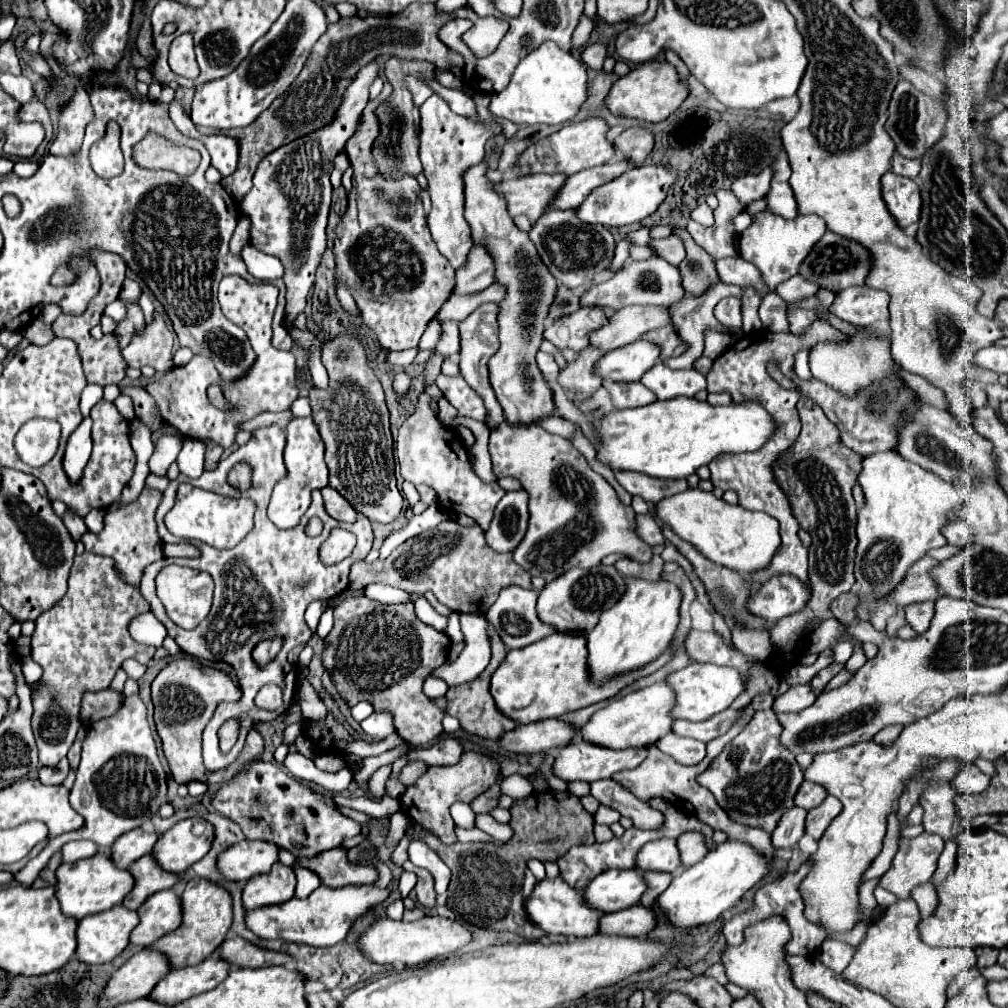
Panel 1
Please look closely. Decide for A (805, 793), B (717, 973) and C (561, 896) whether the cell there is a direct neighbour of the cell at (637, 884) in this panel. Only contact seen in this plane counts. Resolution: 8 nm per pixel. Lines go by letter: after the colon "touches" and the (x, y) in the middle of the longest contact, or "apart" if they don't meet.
A: apart
B: apart
C: touches (589, 904)

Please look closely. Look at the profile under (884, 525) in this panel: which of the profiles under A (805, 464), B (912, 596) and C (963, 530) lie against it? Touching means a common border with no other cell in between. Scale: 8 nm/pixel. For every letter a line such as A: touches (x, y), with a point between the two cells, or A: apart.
A: touches (855, 547)
B: touches (903, 576)
C: touches (942, 533)

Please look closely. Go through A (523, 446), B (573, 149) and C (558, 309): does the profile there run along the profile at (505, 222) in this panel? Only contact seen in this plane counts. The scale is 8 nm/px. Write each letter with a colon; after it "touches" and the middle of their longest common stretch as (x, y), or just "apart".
A: touches (520, 426)
B: apart
C: touches (550, 302)

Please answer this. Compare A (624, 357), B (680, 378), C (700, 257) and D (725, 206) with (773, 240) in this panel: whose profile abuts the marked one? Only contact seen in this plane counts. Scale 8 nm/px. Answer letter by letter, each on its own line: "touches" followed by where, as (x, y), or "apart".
A: apart
B: apart
C: apart
D: touches (737, 244)

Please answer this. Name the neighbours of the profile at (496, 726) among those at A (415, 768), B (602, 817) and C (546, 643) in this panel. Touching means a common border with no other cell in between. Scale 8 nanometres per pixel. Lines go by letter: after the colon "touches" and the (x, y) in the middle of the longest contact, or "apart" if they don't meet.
A: apart
B: apart
C: touches (495, 702)

